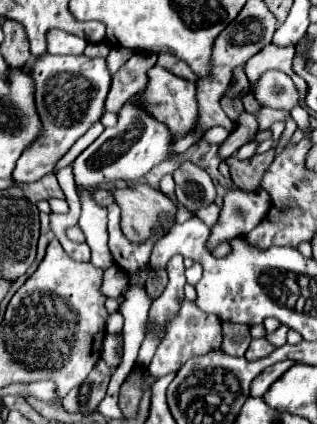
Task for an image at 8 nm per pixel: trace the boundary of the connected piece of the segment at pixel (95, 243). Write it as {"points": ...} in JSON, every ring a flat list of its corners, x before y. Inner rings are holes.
{"points":[[80,190,80,200,82,200,82,216,78,226,82,228,84,236,86,236,86,244,92,250,92,264,108,270,110,266,114,266,114,258,112,252,108,248,108,230,106,230,106,208,100,208,92,202,90,192,88,190]]}

